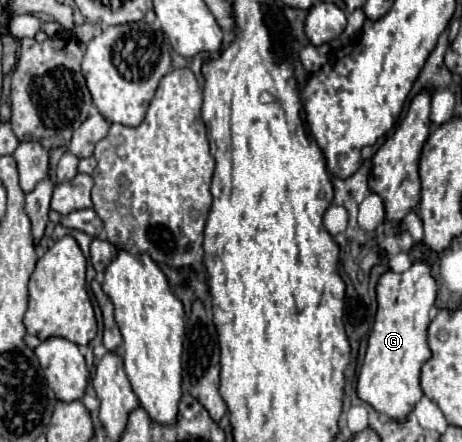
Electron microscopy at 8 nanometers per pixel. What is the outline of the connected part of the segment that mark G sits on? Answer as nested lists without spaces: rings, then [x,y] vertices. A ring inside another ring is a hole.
[[[416,262],[404,274],[386,272],[378,280],[376,296],[378,312],[370,332],[366,358],[358,374],[358,398],[394,422],[406,422],[408,414],[422,400],[420,368],[432,356],[426,332],[430,308],[436,300],[436,282],[430,276],[430,268],[424,262]]]

